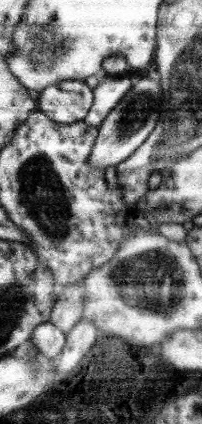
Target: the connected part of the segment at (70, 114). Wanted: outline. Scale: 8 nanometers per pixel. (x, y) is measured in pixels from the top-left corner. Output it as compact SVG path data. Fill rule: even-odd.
M67 80L42 90L37 109L64 125L83 121L94 103L94 90L87 83Z

